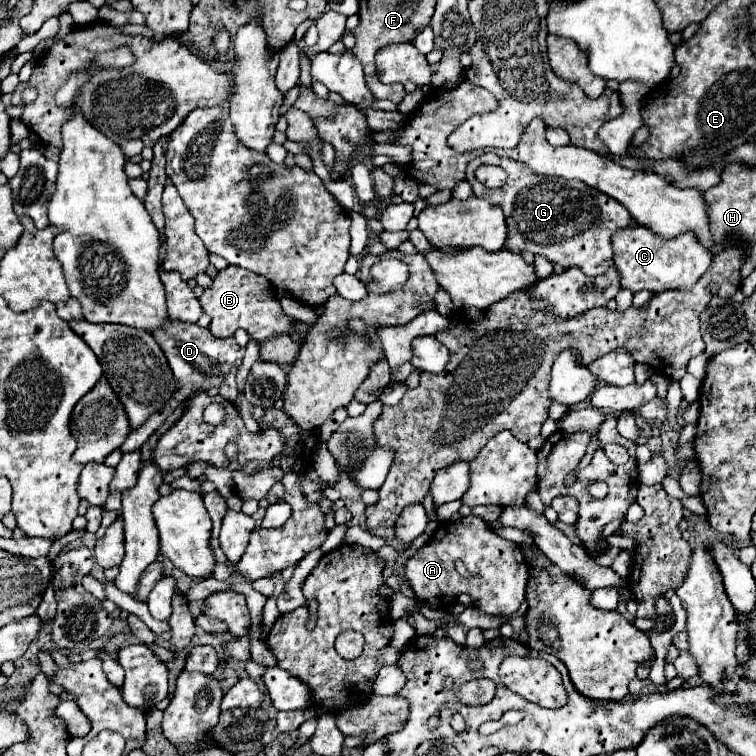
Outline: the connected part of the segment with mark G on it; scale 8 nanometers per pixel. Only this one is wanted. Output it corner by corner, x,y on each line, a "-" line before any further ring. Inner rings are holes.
493,152
477,156
467,166
467,182
471,184
475,196
483,196
491,204
497,204
507,220
509,236
507,250
523,252
529,250
533,254
547,256
553,264
561,264
563,268
579,266
589,276
605,274
607,268
613,266
613,248
611,234
619,228
635,226
635,220
615,198
579,182
565,180
559,176
543,176
527,170
521,162
511,158
501,158
-
483,164
501,166
509,178
501,188
487,188
475,178
475,170

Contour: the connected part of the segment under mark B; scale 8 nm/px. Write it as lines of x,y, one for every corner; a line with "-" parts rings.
227,266
225,270
217,272
211,288
207,288
199,300
203,310
213,318
209,330
216,338
232,337
236,330
242,328
247,330
249,336
255,336
255,340
265,342
273,336
289,334
295,324
295,320
283,314
283,308
279,306
279,300
271,282
239,266

